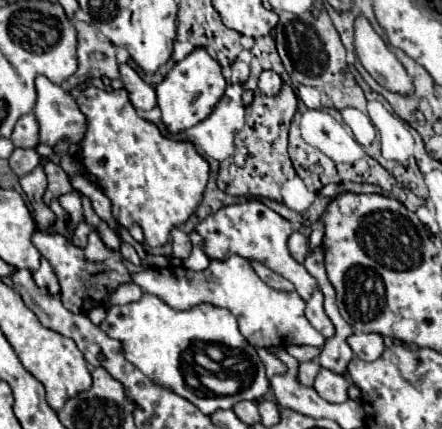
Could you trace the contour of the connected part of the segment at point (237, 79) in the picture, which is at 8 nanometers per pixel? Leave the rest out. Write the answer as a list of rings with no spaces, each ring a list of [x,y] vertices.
[[[236,59],[232,63],[232,77],[230,77],[230,83],[238,83],[238,85],[244,85],[248,81],[248,75],[250,75],[250,67],[246,63],[242,63],[240,59]]]

